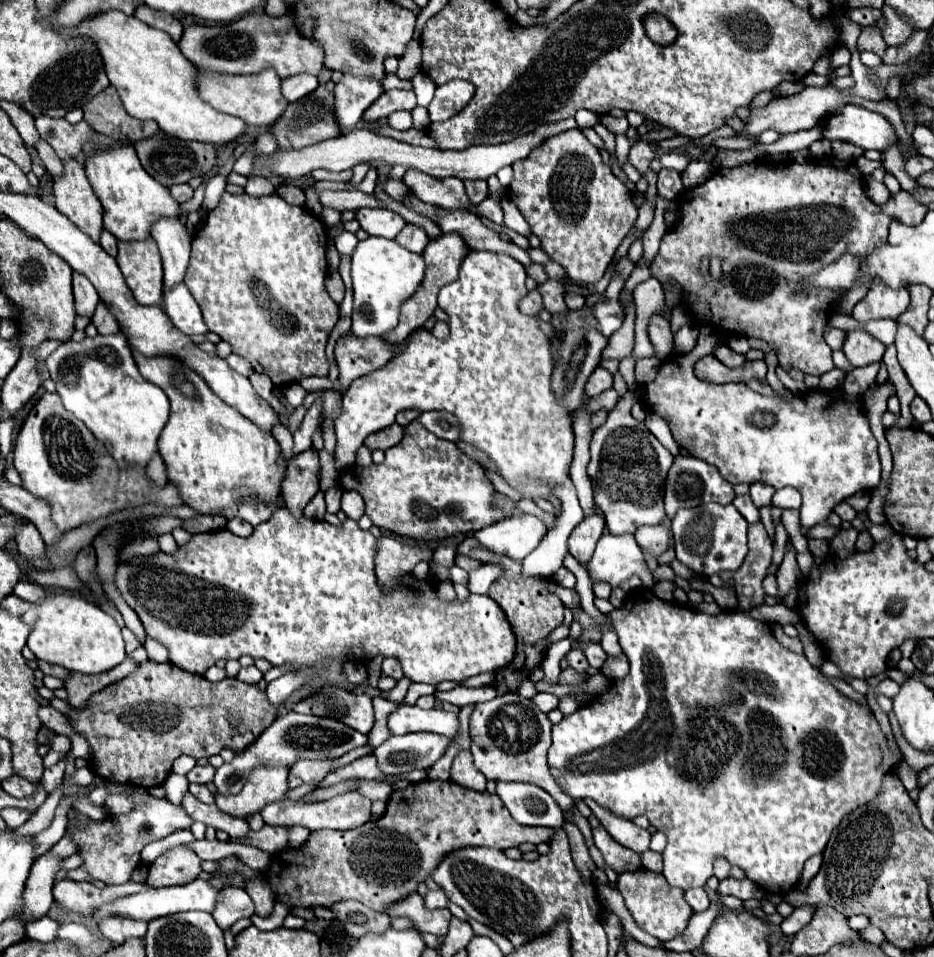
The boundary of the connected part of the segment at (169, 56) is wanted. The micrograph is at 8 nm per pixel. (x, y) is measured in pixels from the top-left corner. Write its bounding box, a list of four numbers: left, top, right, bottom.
[63,10,247,146]

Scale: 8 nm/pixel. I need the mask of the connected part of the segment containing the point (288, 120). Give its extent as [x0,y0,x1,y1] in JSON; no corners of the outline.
[269,84,341,148]

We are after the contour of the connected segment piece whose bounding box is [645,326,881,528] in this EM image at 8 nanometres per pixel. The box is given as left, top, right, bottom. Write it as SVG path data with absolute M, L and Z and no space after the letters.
M701 326L697 344L689 354L663 362L655 382L645 386L647 406L663 416L673 432L675 442L685 448L691 456L697 456L725 476L727 482L765 482L773 488L793 486L803 496L801 524L815 526L825 520L831 510L845 498L861 492L873 490L881 478L881 462L877 454L877 440L871 434L867 412L861 404L861 396L821 396L819 400L809 396L795 396L793 400L783 400L779 396L763 396L749 390L745 384L709 384L701 382L693 374L693 362L709 355L717 338L709 326Z

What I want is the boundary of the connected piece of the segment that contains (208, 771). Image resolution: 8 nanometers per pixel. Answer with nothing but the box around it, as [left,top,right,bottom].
[187,764,215,784]

